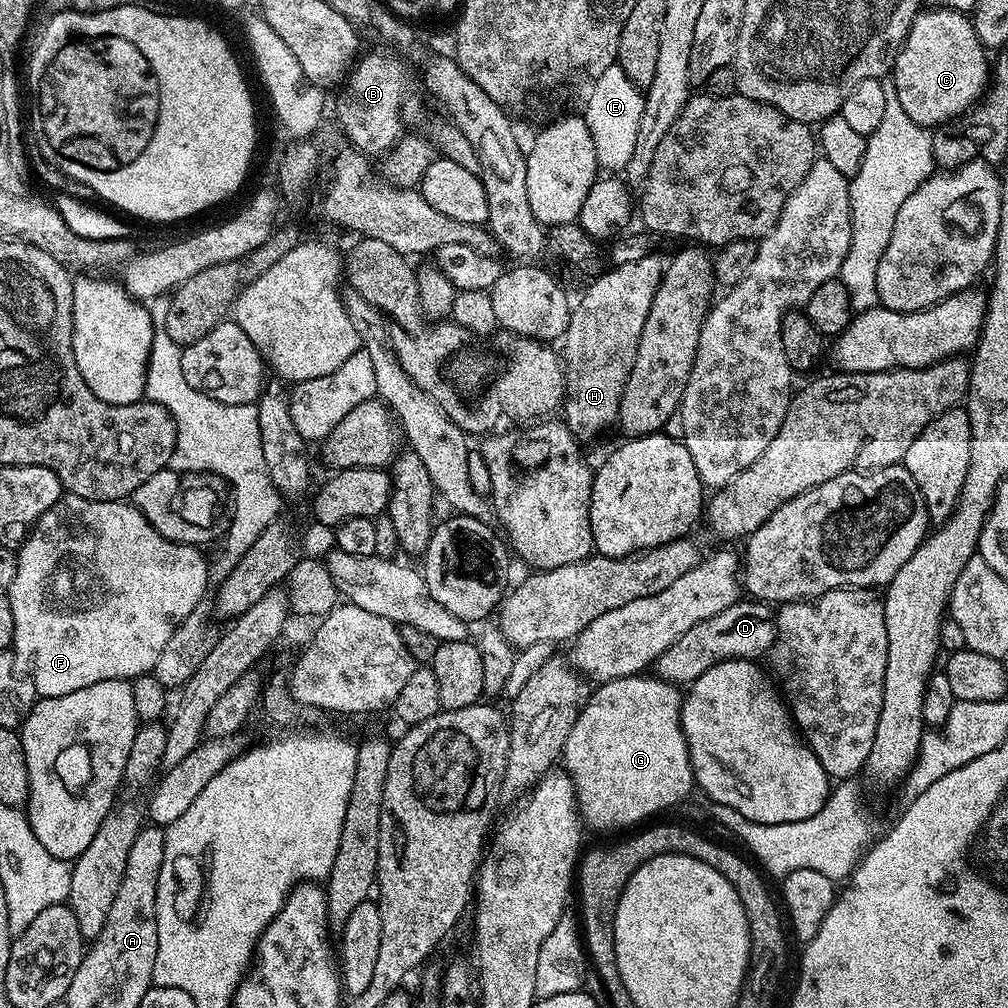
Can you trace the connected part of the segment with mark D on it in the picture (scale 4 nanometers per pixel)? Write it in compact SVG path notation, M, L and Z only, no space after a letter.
M744 598L722 610L722 614L714 614L714 618L706 618L706 622L698 622L698 626L690 626L690 630L686 630L686 634L682 634L682 638L678 638L674 646L670 646L670 650L659 656L654 665L654 672L662 680L673 682L678 686L688 686L706 670L710 670L710 666L720 664L723 660L755 661L760 658L756 656L767 657L775 643L776 622L773 609L767 603Z

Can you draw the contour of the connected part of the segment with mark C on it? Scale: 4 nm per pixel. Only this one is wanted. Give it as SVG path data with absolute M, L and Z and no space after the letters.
M953 8L921 11L912 23L890 73L902 110L929 130L967 112L990 84L990 64L988 68L984 55L986 49L965 13L956 12Z

